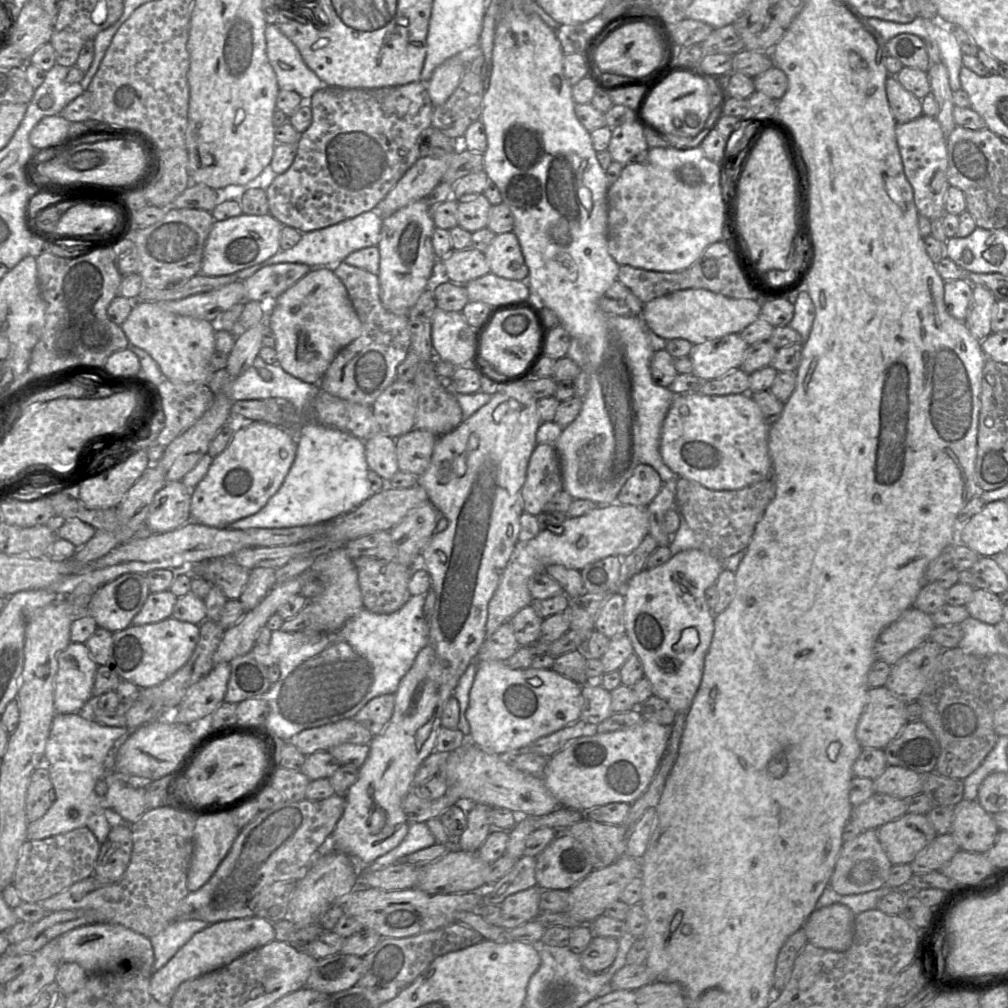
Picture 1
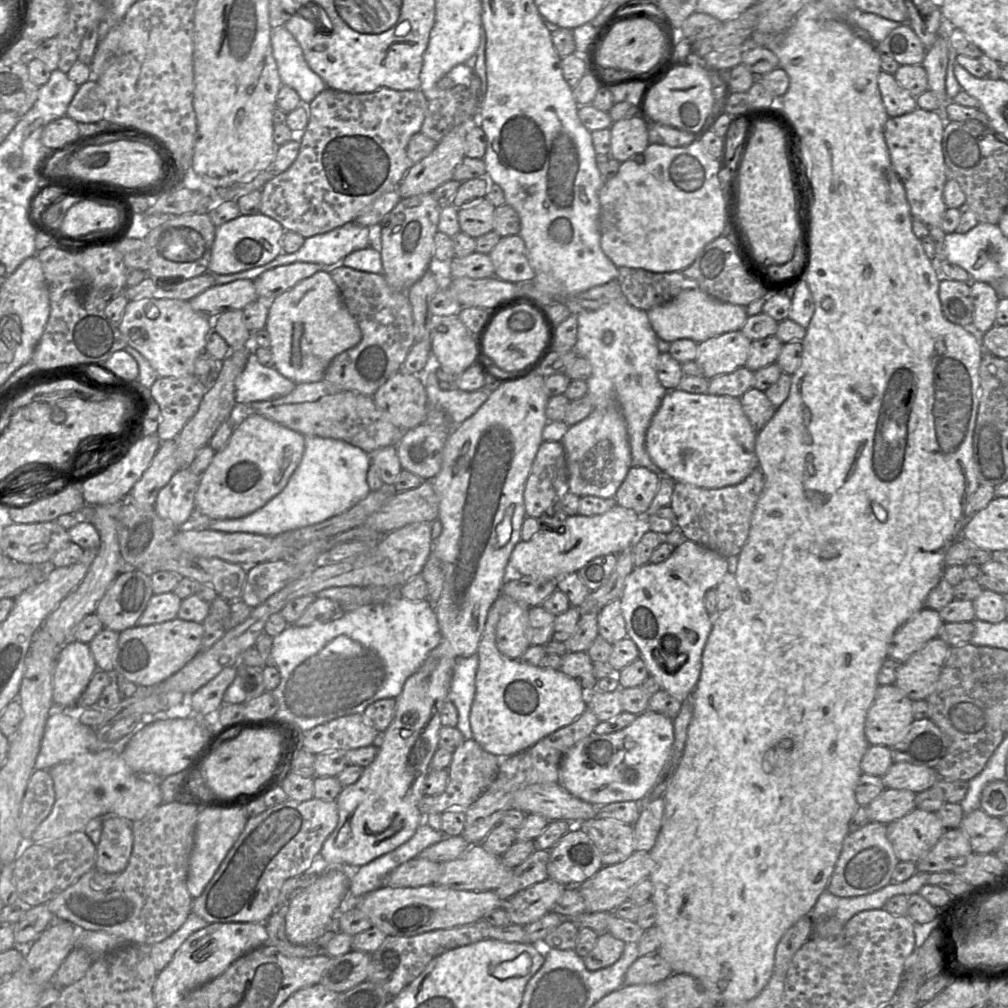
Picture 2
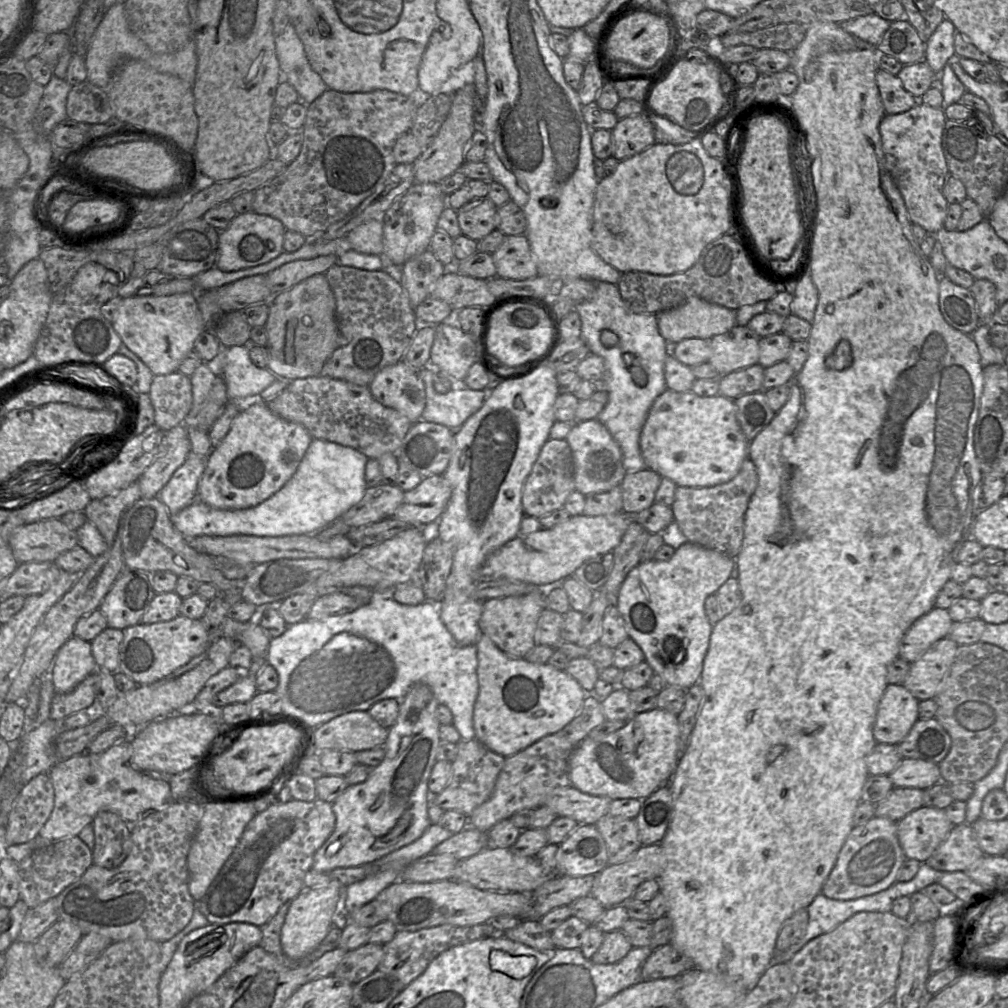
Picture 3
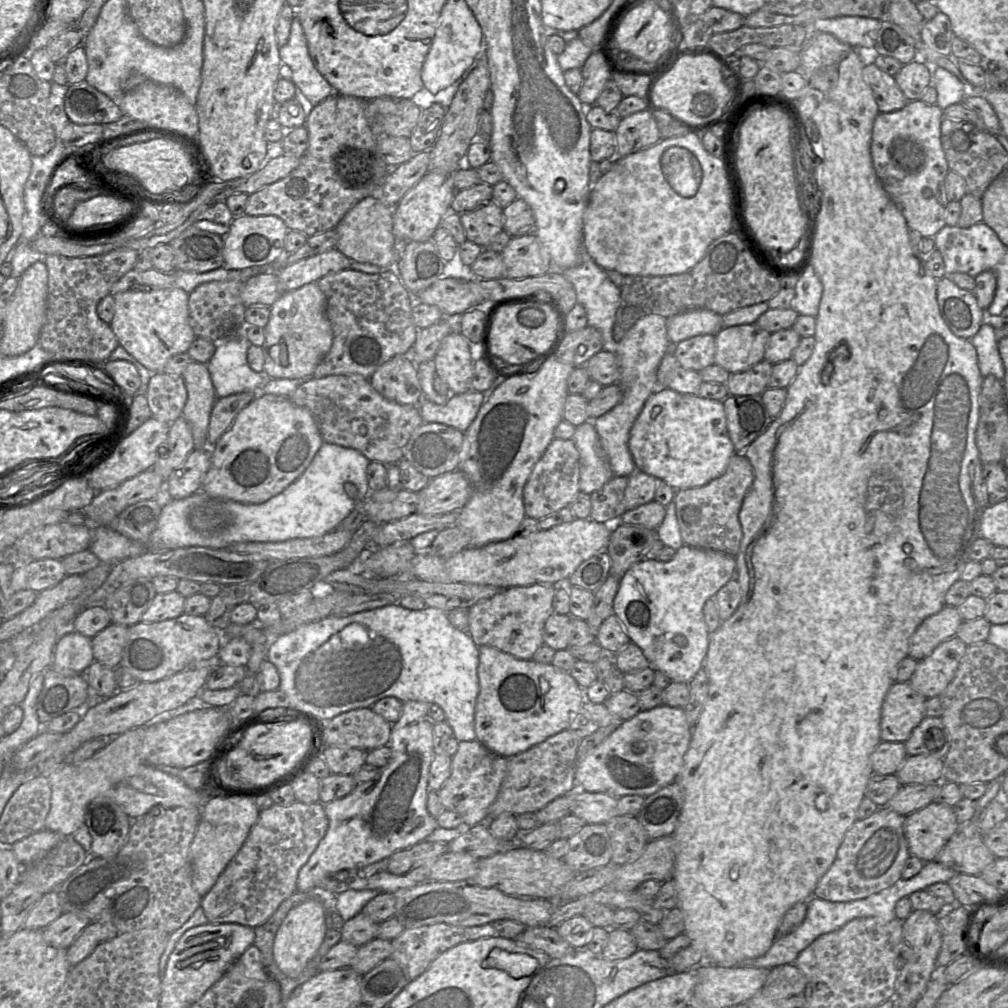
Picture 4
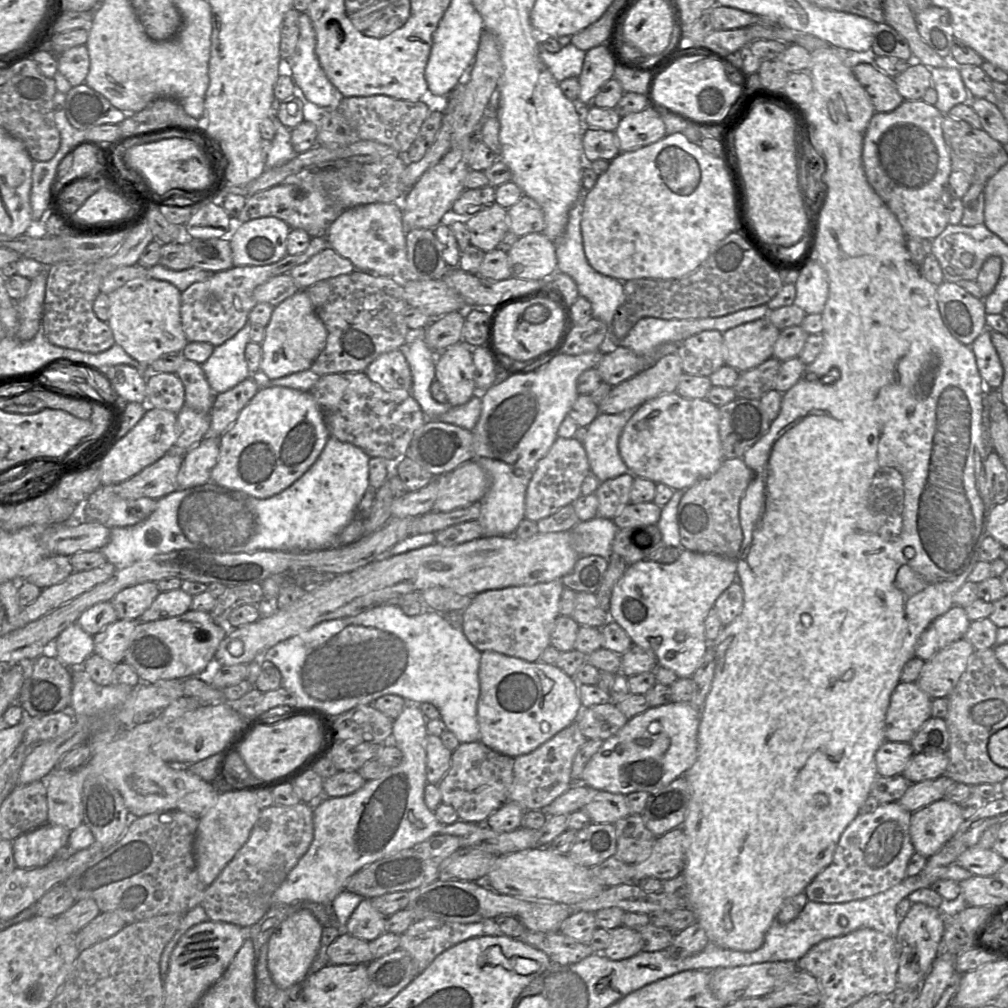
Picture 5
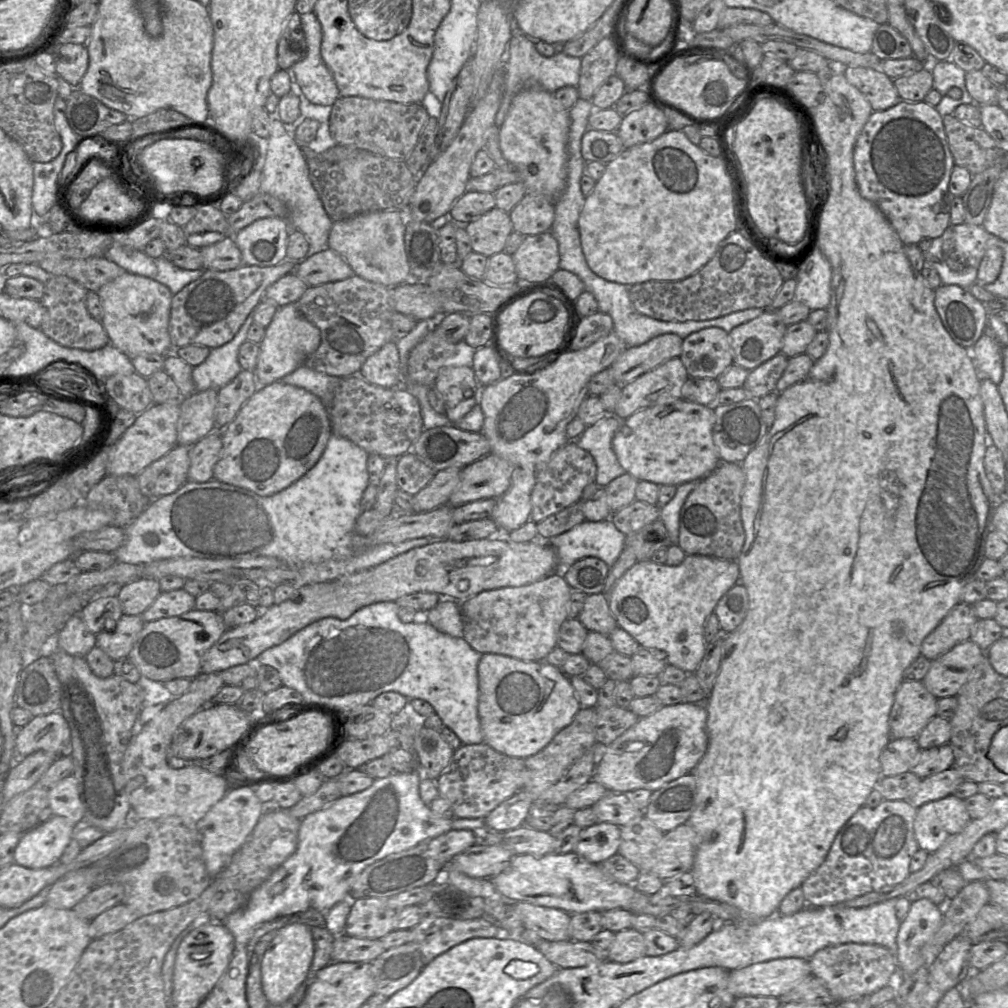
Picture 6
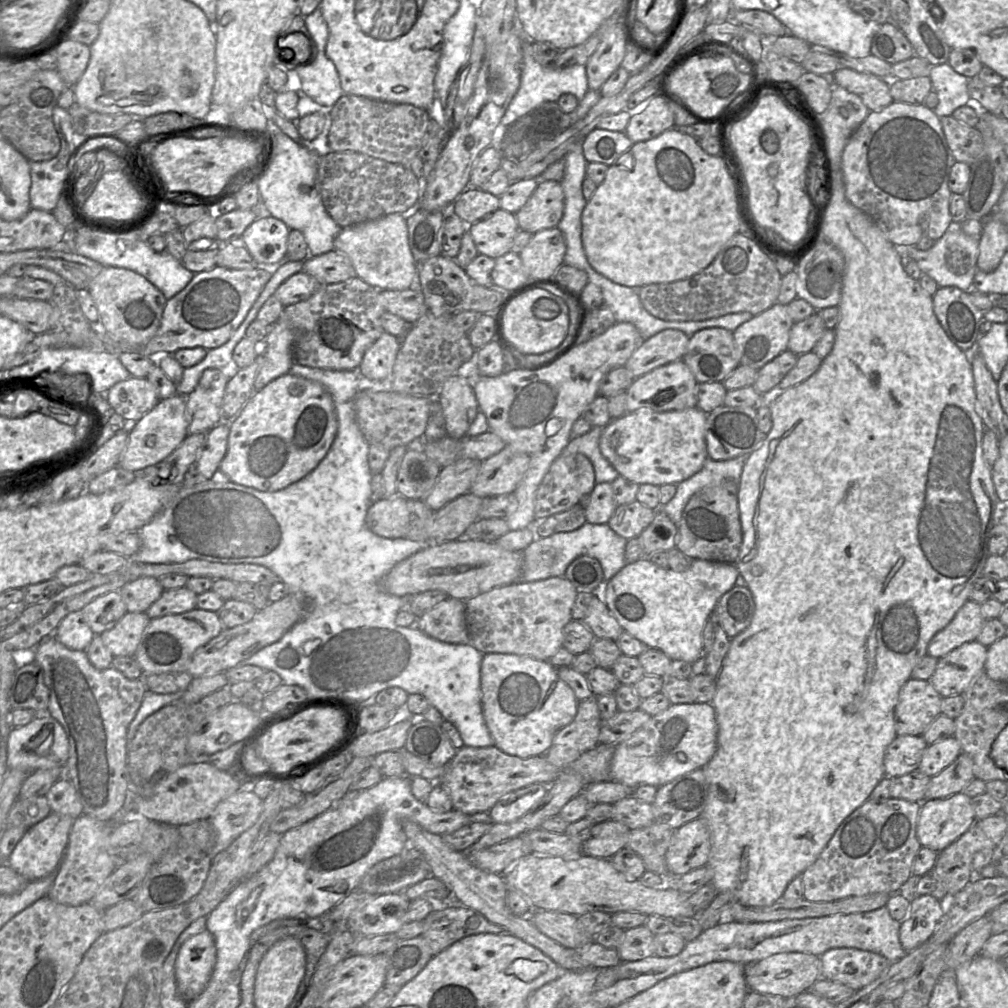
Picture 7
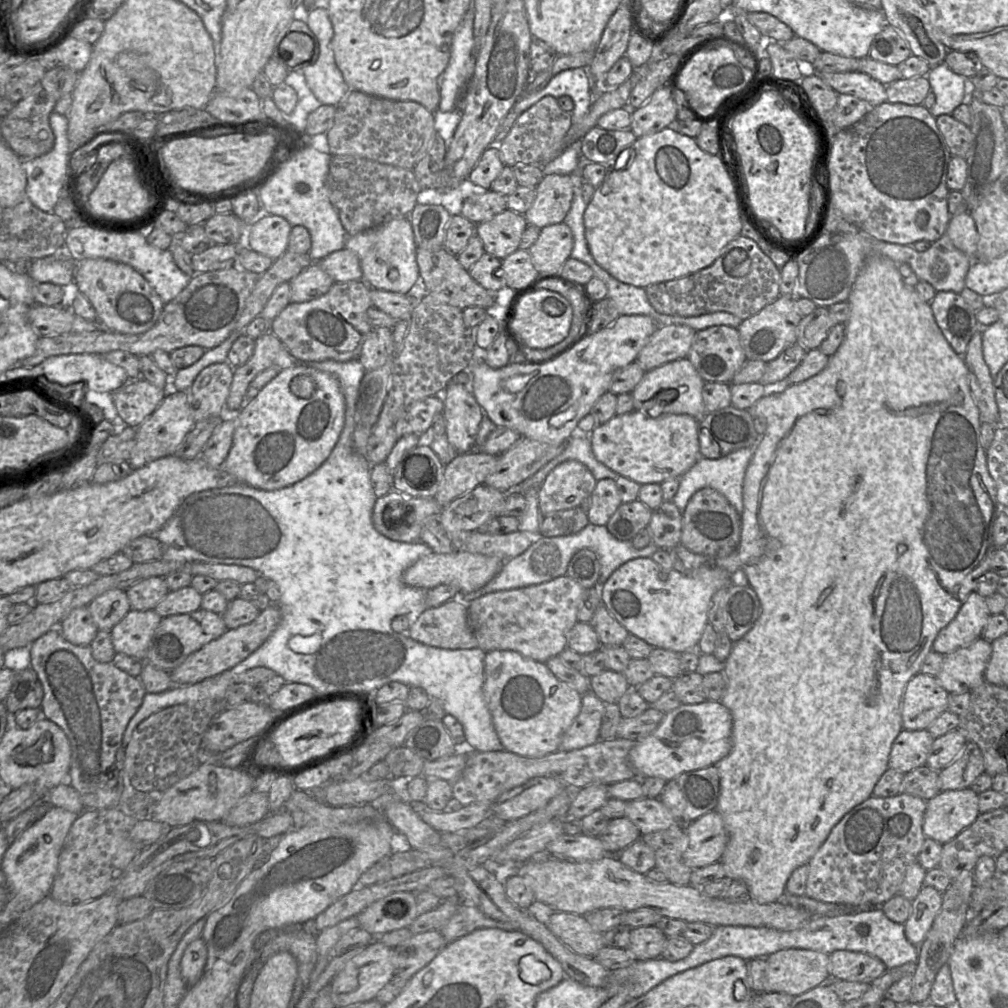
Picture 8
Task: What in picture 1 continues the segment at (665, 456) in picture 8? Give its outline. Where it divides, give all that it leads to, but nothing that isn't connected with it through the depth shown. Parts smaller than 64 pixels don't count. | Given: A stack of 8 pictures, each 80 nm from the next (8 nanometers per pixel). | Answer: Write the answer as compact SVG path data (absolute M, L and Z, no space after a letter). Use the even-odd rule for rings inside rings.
M750 393L676 394L662 425L660 453L666 465L680 477L713 490L741 489L772 476L772 461L768 451L770 426Z

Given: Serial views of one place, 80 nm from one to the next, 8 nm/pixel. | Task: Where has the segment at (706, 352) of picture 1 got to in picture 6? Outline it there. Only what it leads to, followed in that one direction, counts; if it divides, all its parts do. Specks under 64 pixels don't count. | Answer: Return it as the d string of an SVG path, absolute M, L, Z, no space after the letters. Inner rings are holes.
M769 309L733 328L728 334L733 364L751 371L779 354L787 327L777 311Z

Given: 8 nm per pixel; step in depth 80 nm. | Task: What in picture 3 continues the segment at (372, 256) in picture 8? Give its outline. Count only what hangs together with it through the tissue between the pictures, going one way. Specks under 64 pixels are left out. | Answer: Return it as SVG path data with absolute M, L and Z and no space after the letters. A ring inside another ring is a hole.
M371 220L346 235L351 250L368 255L381 256L384 253L383 221Z

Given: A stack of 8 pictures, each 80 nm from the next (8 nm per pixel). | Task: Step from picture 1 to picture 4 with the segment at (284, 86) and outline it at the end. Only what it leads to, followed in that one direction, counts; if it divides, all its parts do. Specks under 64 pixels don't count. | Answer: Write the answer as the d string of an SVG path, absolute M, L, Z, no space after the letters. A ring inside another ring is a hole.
M294 17L287 44L279 48L285 73L304 96L316 106L335 93L332 86L317 70L309 53L308 43L300 20Z

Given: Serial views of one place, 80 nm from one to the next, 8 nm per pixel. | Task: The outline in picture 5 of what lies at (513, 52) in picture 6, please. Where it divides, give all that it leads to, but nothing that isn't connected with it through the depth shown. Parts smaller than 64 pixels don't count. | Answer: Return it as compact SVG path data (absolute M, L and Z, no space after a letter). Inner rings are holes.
M570 43L557 53L550 53L539 45L539 55L553 77L561 82L566 78L579 77L586 52Z

